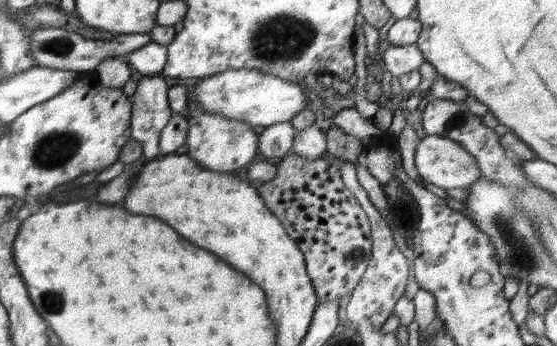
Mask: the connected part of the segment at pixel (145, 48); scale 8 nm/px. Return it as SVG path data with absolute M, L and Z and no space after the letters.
M151 41L127 55L129 67L133 69L136 76L161 75L168 59L168 48L166 45Z

